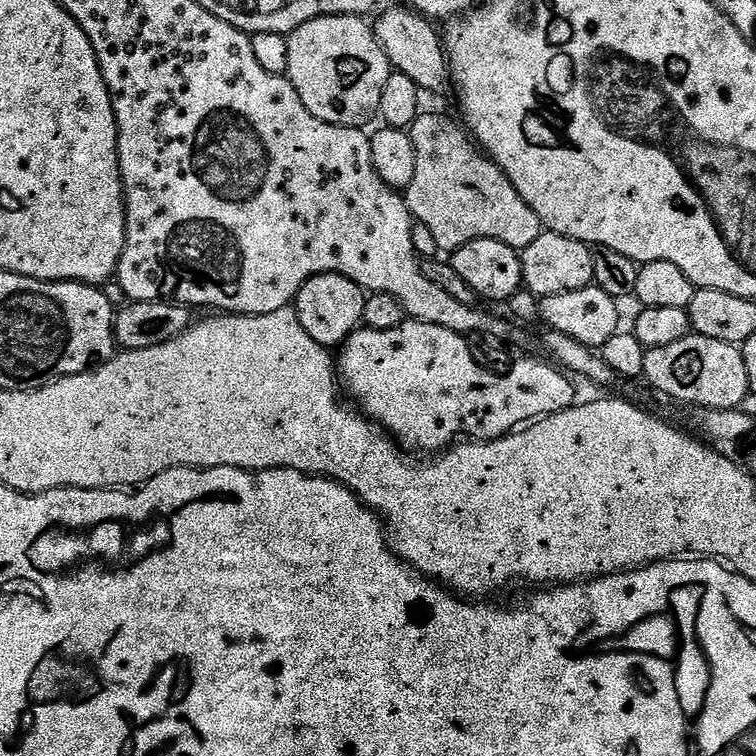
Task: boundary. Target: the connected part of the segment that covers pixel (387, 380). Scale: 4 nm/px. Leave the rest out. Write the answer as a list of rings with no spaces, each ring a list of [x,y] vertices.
[[[405,318],[401,324],[394,326],[394,330],[374,330],[361,326],[339,349],[338,376],[343,391],[353,396],[351,399],[358,405],[359,411],[387,429],[397,445],[409,453],[439,453],[457,439],[455,436],[459,432],[465,432],[468,438],[498,440],[529,422],[564,412],[577,403],[576,388],[571,384],[573,381],[551,363],[520,360],[505,376],[499,376],[476,361],[468,344],[471,343],[454,330],[411,318]]]

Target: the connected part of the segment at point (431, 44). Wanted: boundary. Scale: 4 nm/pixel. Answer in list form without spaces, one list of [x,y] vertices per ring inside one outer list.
[[[386,8],[375,17],[377,20],[374,20],[374,31],[376,41],[382,46],[393,69],[406,74],[406,78],[411,78],[425,93],[440,92],[444,87],[449,87],[448,53],[444,51],[444,42],[437,25],[427,16],[413,12],[410,8]]]

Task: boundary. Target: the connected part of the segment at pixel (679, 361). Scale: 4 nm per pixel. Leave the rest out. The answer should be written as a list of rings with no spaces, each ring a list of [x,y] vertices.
[[[695,334],[671,346],[647,349],[643,379],[657,392],[666,394],[669,401],[697,404],[700,410],[739,409],[743,405],[740,403],[750,396],[743,351],[737,345]]]

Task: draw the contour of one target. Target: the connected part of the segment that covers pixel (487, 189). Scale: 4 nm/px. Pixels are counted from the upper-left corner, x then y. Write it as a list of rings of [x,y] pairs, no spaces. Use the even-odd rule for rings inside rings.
[[[421,111],[412,123],[410,135],[418,167],[414,182],[406,190],[408,208],[415,223],[424,224],[438,242],[440,252],[451,254],[475,240],[497,240],[522,250],[542,231],[538,214],[526,206],[510,178],[478,147],[459,123],[436,112]]]

